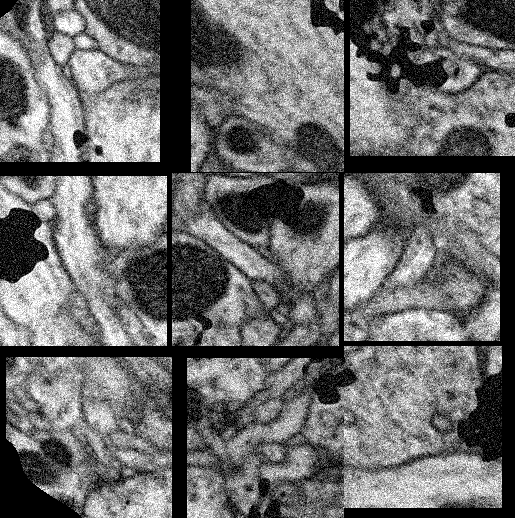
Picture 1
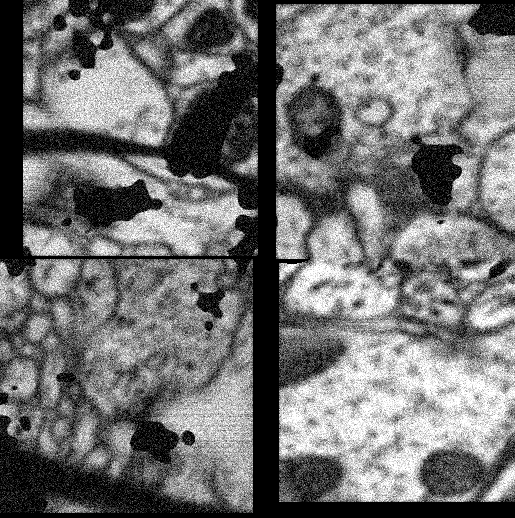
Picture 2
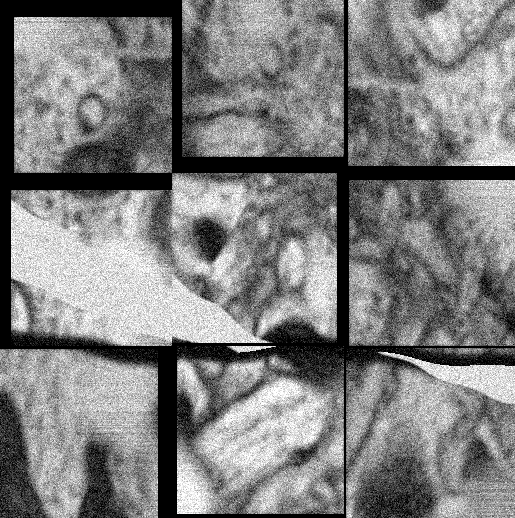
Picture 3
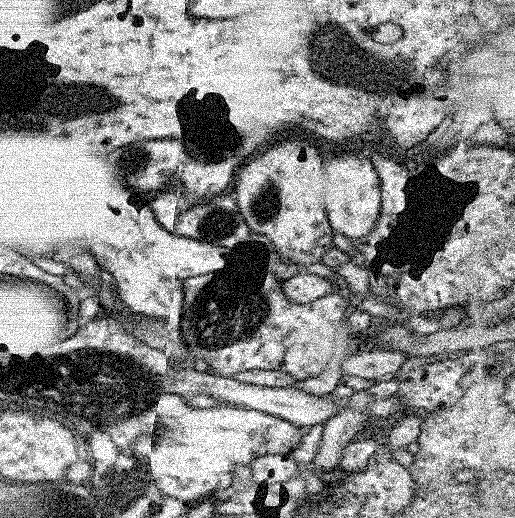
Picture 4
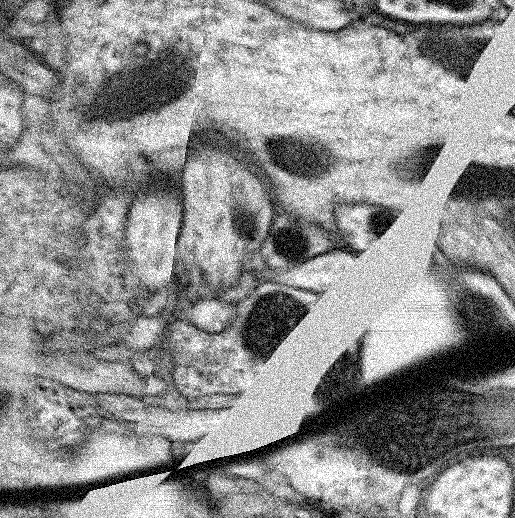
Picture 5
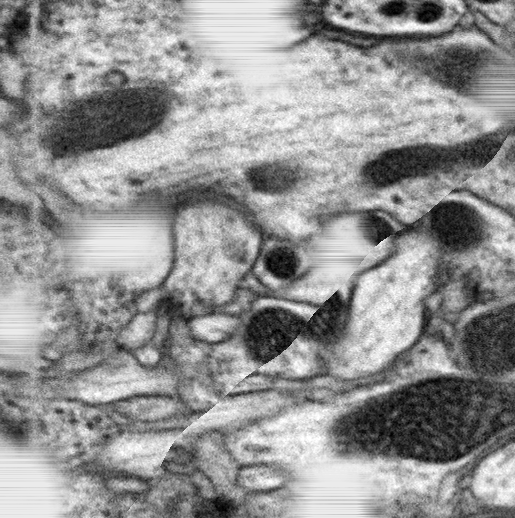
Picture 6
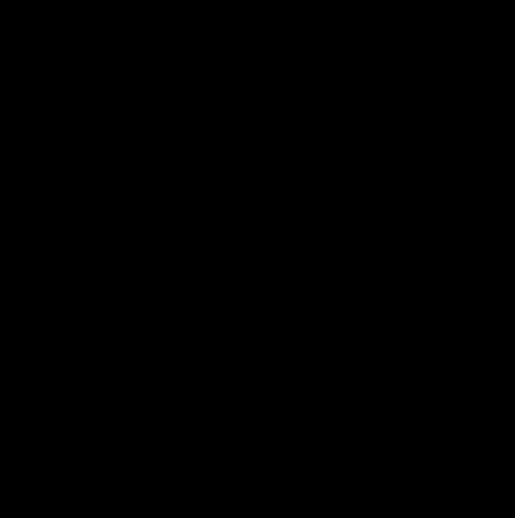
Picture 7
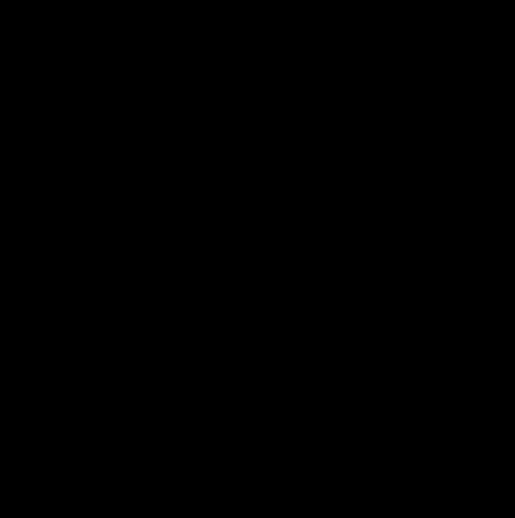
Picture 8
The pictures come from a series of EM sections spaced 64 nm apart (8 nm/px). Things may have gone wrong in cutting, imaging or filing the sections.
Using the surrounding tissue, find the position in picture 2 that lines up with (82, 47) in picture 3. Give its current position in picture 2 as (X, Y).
(441, 89)

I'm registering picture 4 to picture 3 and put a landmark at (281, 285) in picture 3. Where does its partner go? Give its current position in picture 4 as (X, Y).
(291, 283)

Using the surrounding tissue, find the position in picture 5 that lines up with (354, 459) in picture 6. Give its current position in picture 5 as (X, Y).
(329, 463)

